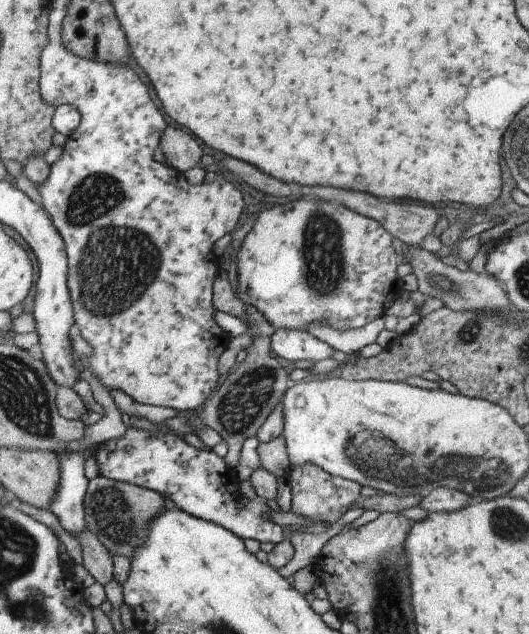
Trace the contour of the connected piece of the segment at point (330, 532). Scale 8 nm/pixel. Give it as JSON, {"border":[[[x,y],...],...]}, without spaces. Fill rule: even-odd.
{"border":[[[364,506],[349,509],[349,513],[345,513],[337,523],[334,523],[328,530],[320,534],[307,534],[297,531],[291,538],[295,549],[297,549],[297,553],[295,553],[295,557],[293,557],[291,563],[287,563],[287,565],[278,569],[279,573],[283,577],[289,577],[299,569],[311,566],[315,558],[322,552],[324,545],[346,525],[351,524],[351,522],[360,517],[364,511]]]}

